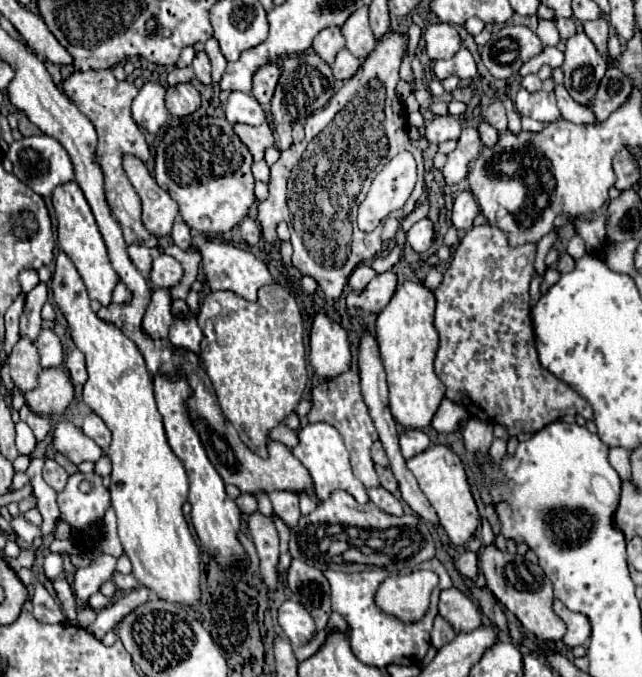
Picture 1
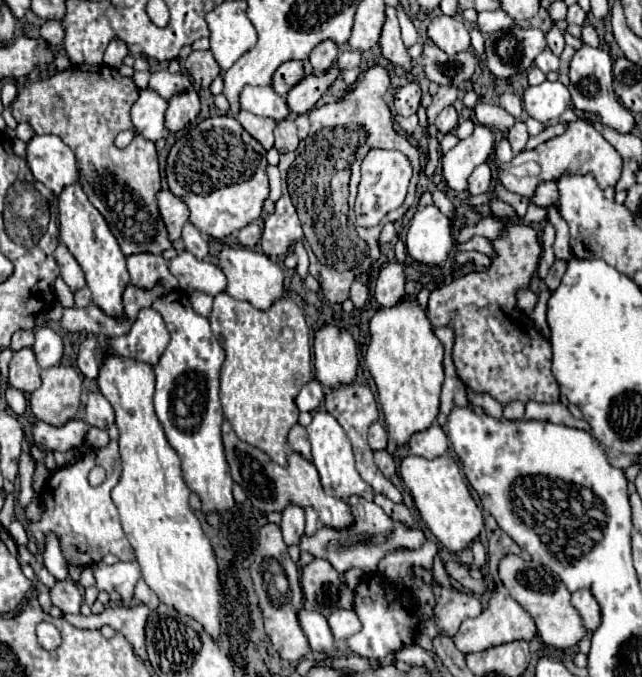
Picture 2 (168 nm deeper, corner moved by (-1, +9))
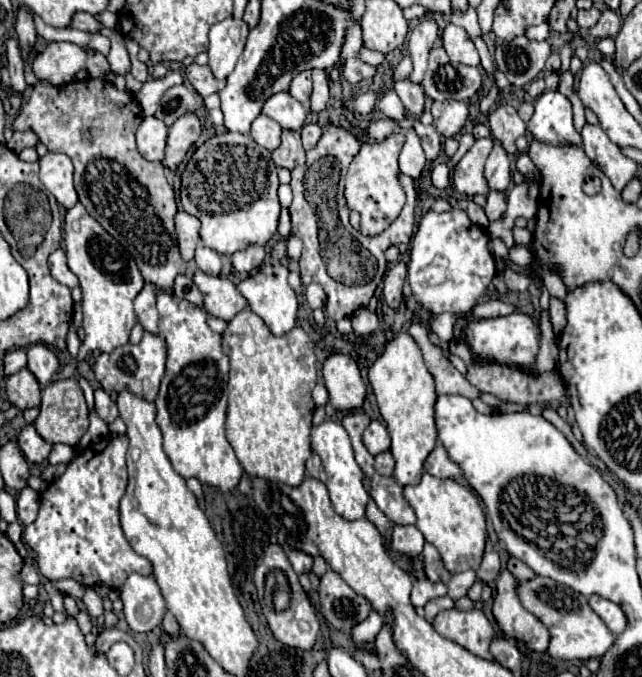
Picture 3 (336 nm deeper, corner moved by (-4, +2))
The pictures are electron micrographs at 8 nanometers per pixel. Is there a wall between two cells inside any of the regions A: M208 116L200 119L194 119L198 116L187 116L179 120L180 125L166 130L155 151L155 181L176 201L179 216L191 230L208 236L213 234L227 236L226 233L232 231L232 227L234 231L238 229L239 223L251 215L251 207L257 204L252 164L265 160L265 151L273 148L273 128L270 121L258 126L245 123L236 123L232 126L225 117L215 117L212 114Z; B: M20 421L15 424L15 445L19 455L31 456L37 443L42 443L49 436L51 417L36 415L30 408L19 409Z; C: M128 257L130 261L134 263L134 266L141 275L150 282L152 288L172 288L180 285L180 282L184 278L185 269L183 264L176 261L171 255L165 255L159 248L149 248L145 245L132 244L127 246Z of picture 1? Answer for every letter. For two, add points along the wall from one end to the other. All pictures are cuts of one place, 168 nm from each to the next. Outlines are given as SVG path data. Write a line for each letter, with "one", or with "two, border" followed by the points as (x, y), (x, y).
A: two, border (233, 126), (233, 132), (247, 148), (253, 161)
B: two, border (20, 420), (32, 431), (36, 443)
C: two, border (161, 251), (152, 261), (148, 274), (150, 281)

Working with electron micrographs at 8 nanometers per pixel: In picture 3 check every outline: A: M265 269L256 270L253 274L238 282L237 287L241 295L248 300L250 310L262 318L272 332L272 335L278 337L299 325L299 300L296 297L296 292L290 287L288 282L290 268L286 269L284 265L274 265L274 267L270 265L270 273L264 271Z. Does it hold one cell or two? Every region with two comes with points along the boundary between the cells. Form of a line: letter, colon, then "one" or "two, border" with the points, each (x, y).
A: one

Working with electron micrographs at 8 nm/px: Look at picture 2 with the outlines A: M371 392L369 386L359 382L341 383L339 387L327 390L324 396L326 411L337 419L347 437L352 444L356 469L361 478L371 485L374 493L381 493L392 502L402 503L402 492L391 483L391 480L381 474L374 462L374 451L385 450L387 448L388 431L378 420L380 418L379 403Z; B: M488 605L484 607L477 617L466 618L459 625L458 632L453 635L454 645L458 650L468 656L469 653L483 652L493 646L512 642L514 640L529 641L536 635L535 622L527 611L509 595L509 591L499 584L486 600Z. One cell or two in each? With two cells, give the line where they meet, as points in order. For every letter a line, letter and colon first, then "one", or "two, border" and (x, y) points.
A: two, border (378, 421), (375, 421), (370, 426), (367, 435), (368, 444), (374, 450)
B: one

